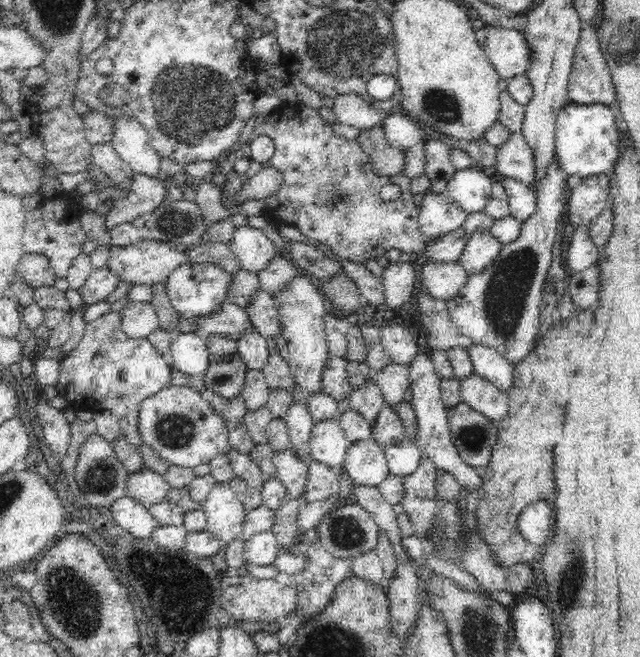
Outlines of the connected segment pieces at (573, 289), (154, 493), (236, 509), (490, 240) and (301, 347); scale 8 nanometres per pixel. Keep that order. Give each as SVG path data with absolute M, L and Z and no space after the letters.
M597 264L570 275L567 291L577 306L577 310L595 309L599 299L599 268L597 268Z
M142 469L129 473L126 479L126 496L142 505L152 505L167 501L166 494L171 486L165 475L153 470Z
M217 482L202 504L208 522L205 532L219 538L222 544L240 537L247 511L229 482Z
M478 228L469 236L457 262L470 275L477 274L494 262L502 247L503 244L492 234L491 229Z
M300 273L287 284L285 289L280 289L280 292L272 295L282 324L282 331L276 338L276 352L288 363L295 384L310 393L322 391L322 369L330 356L324 321L324 315L329 307L324 294L315 281L308 278L307 274Z

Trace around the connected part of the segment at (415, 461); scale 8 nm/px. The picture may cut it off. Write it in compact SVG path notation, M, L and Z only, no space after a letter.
M402 439L398 443L384 445L389 472L399 476L408 476L418 468L421 451L412 439Z

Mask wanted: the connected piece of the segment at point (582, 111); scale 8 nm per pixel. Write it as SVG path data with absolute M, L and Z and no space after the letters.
M569 102L557 116L555 135L555 159L558 161L558 167L568 177L575 174L584 180L590 176L598 176L614 170L621 149L619 142L622 135L620 127L618 127L618 120L608 105L590 104L587 106L586 104Z

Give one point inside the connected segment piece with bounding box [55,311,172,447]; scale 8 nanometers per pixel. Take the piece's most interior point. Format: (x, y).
(107, 370)

